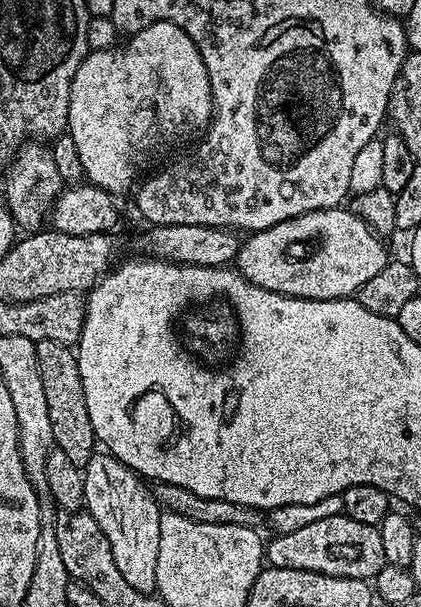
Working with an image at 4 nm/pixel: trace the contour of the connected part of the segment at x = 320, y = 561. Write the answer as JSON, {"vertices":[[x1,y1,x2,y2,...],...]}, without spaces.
{"vertices":[[344,513,323,517,323,521,311,521,311,525,295,529,295,533,274,534,272,538,265,543,265,563,270,567,303,569,369,581,386,564,378,528,352,520]]}

